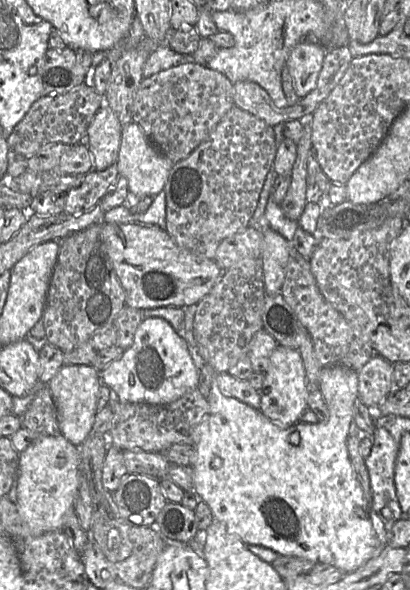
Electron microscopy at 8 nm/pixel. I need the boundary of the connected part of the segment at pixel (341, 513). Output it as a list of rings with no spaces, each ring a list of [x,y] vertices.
[[[343,365],[324,366],[320,371],[318,389],[320,390],[329,411],[326,421],[317,423],[298,422],[285,428],[279,427],[267,418],[260,410],[239,401],[236,398],[225,396],[217,385],[217,374],[212,381],[208,397],[209,411],[192,432],[193,445],[196,448],[195,463],[191,466],[194,472],[194,488],[197,495],[212,510],[215,520],[225,524],[229,533],[235,534],[246,545],[260,545],[270,548],[280,555],[297,556],[309,559],[315,563],[336,566],[346,572],[352,572],[373,558],[383,547],[380,537],[374,530],[370,517],[370,507],[365,499],[362,486],[357,479],[348,454],[348,435],[354,428],[354,415],[359,401],[358,372]]]

